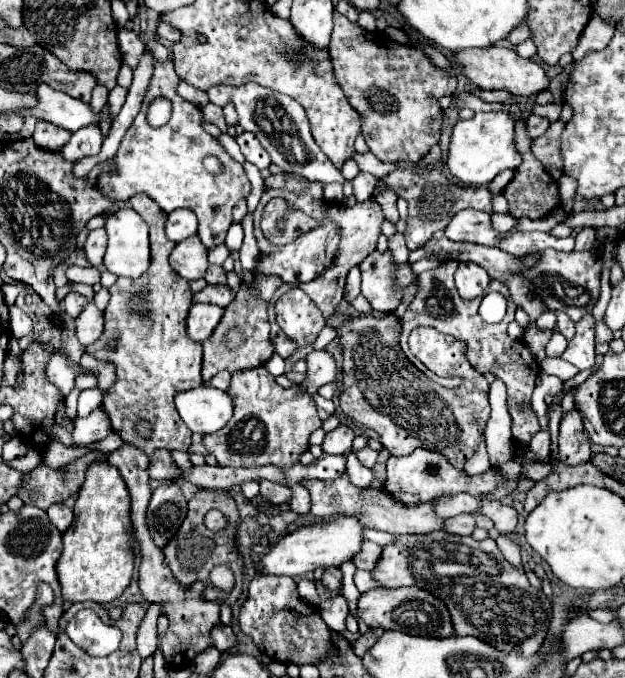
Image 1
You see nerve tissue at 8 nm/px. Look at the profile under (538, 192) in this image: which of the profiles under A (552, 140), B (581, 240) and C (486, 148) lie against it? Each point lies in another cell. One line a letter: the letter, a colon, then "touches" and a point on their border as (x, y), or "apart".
A: touches (541, 162)
B: apart
C: touches (516, 146)

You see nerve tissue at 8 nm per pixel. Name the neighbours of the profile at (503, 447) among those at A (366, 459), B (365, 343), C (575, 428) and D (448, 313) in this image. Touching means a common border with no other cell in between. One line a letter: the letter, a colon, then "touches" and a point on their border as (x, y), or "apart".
A: apart
B: touches (489, 408)
C: apart
D: touches (508, 413)

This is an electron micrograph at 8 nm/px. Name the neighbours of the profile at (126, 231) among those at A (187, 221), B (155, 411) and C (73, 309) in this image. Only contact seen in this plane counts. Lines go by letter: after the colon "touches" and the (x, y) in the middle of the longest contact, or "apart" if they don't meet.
A: apart
B: touches (149, 244)
C: apart

